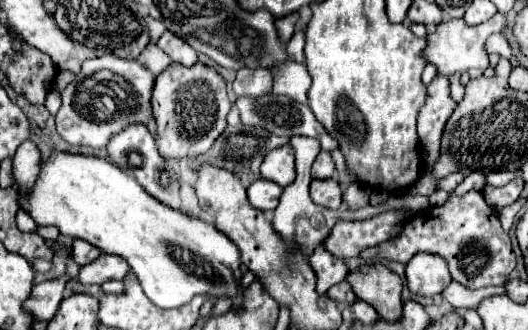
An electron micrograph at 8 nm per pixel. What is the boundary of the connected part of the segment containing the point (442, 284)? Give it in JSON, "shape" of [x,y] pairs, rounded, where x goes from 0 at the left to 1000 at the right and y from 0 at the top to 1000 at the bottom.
{"shape":[[[792,767],[769,803],[769,852],[773,876],[788,894],[830,894],[852,864],[856,839],[841,779]]]}

